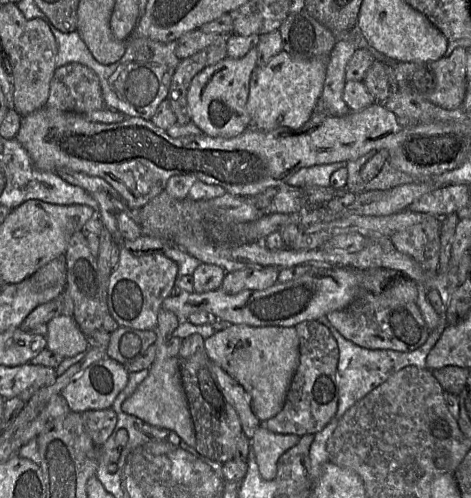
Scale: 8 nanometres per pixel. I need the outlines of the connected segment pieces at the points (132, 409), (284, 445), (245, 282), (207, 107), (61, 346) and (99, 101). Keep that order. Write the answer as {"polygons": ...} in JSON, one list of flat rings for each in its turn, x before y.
{"polygons":[[[160,309,156,326,157,348,156,357,148,368,147,377,137,386,135,391,123,403,122,410,144,422,167,430,174,431,188,446,195,449,195,433,188,402,180,377,180,367,177,357,167,357,166,342,172,337,181,319,174,313]],[[261,423,251,437,251,451,255,456,262,479,270,481,277,473,279,457,294,447,300,440,295,434,278,434,267,430]],[[267,266,227,272,220,288,228,294,237,294,242,290,264,290,277,282,279,271,275,266]],[[252,48,241,58,225,57,196,74,188,88,187,104,192,121,211,137,232,138,250,127,247,100,250,79,257,66,257,49]],[[59,315,48,323,47,346,52,352,65,358,85,352,89,343,73,316]],[[74,62,56,68,45,106,84,115,104,109,106,106,97,74]]]}

